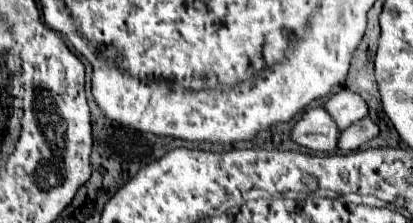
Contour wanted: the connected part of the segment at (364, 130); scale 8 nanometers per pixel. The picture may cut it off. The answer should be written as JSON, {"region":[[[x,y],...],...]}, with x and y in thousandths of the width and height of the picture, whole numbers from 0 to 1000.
{"region":[[[881,529],[881,538],[872,538],[872,547],[857,547],[847,574],[838,574],[838,583],[823,601],[818,673],[833,673],[833,682],[862,673],[862,664],[877,655],[881,637],[901,628],[910,601],[915,601],[915,565],[910,565],[896,529]]]}

